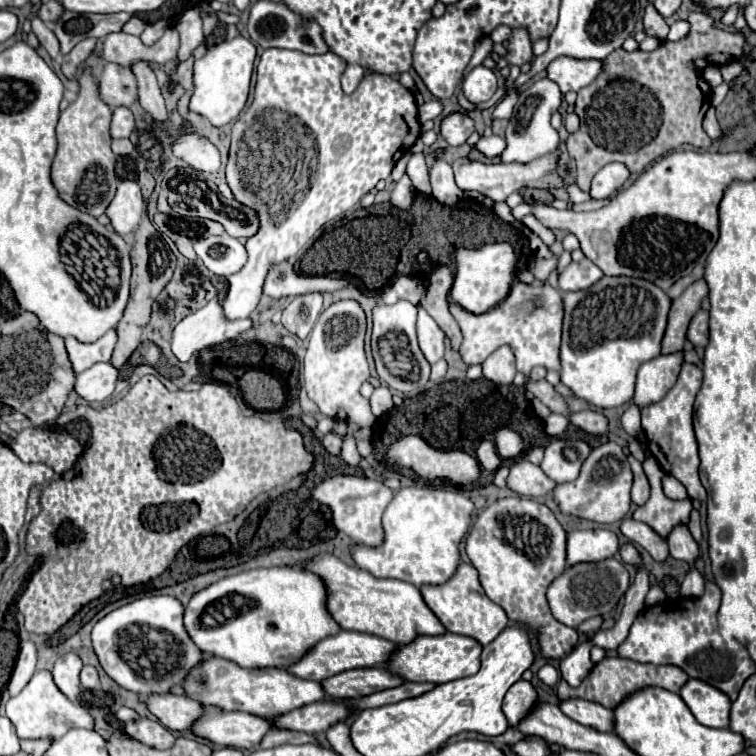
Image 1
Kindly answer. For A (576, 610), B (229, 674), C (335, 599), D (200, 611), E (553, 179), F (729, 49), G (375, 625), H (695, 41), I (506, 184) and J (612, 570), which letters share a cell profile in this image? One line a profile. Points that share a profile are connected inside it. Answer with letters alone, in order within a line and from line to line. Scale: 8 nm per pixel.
A J
B
C G
D
E I
F H

